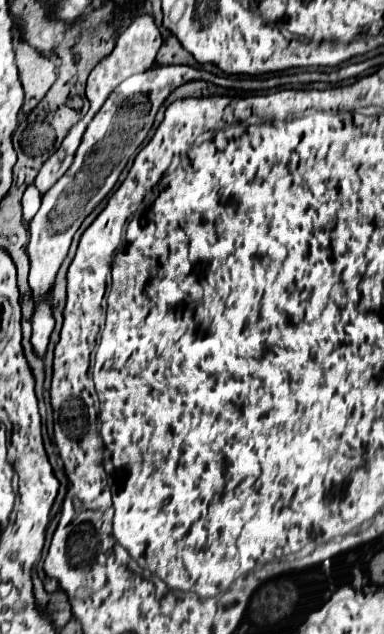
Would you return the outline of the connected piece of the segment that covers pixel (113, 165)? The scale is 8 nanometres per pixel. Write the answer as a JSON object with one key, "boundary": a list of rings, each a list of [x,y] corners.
{"boundary":[[[165,65],[165,67],[151,67],[145,73],[125,79],[105,101],[99,113],[89,123],[83,141],[77,149],[75,161],[69,171],[43,195],[41,209],[29,223],[29,287],[33,293],[35,307],[47,297],[55,285],[55,275],[67,257],[71,239],[83,219],[105,199],[105,195],[117,183],[121,171],[125,169],[127,161],[137,153],[141,143],[145,141],[149,129],[153,127],[155,115],[161,103],[169,97],[171,91],[181,87],[189,81],[209,81],[213,75],[207,71],[189,67],[189,65]]]}

